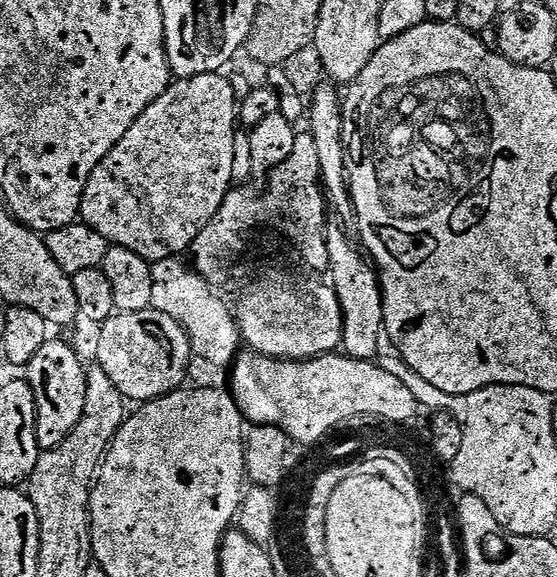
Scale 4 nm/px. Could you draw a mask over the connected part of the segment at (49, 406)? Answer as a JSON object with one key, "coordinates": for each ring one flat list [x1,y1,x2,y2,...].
{"coordinates":[[50,340,42,344,34,363,36,375,30,378,36,393,36,427,41,451,53,450,70,436,70,432,82,420,86,408,86,363,76,355,67,341]]}

